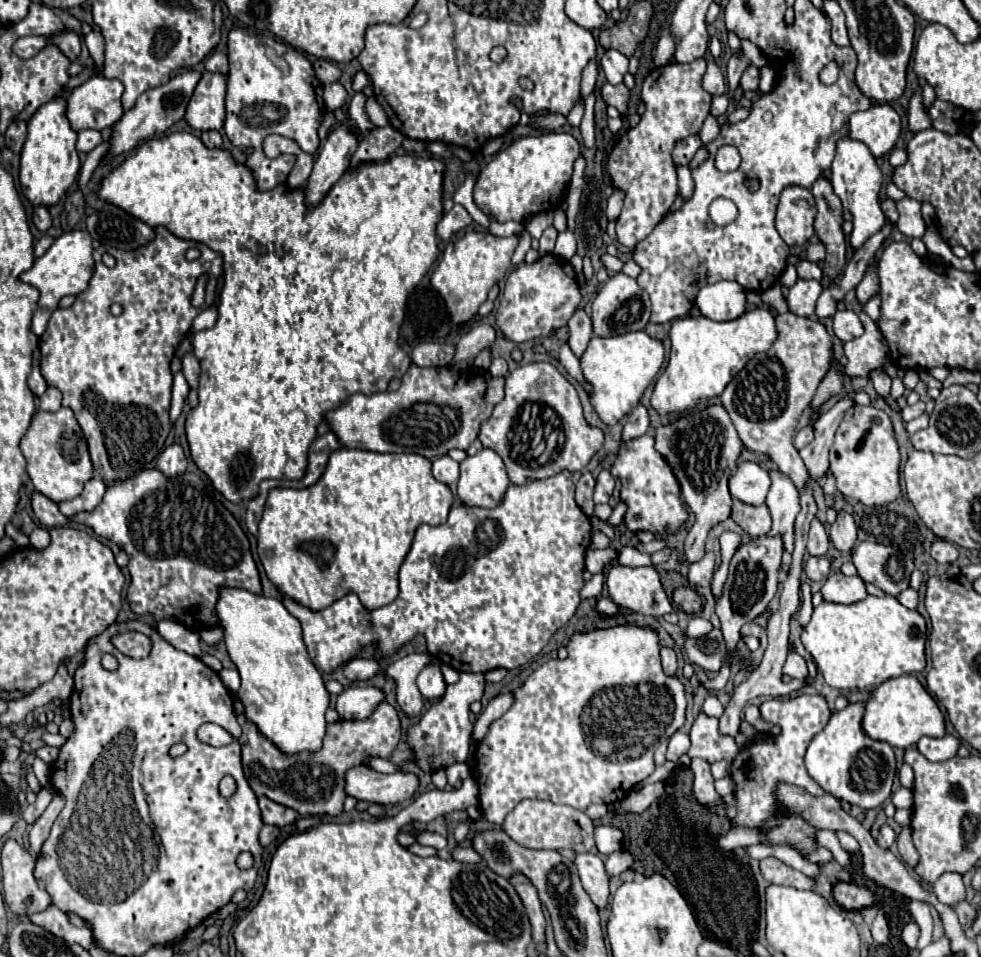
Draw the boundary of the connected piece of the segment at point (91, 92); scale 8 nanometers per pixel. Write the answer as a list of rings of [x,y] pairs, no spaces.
[[[93,76],[85,84],[77,86],[67,98],[67,118],[75,132],[93,128],[111,128],[121,116],[123,84],[103,76]]]

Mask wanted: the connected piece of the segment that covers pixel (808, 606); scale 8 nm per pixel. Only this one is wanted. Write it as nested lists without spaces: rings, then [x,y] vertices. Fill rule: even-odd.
[[[805,582],[801,583],[800,590],[802,593],[803,602],[801,604],[799,617],[797,617],[797,619],[800,625],[805,627],[809,623],[813,612],[812,594],[810,586]]]

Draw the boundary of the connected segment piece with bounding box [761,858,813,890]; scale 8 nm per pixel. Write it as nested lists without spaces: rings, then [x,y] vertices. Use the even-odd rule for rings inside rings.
[[[765,858],[765,860],[761,860],[761,872],[773,884],[793,886],[793,888],[801,888],[801,890],[811,890],[813,888],[813,880],[811,878],[807,878],[805,874],[801,874],[801,872],[789,868],[789,866],[785,866],[777,858]]]

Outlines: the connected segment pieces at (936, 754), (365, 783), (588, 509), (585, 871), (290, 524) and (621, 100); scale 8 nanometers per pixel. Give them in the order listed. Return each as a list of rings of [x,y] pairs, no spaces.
[[[945,734],[943,738],[923,736],[917,742],[917,748],[931,762],[945,762],[945,760],[949,760],[949,758],[953,758],[957,754],[959,744],[961,742],[955,736],[951,736],[951,734]]]
[[[369,766],[351,768],[345,774],[345,794],[365,802],[397,804],[409,800],[419,786],[419,778],[411,772],[379,774]]]
[[[583,472],[577,482],[577,492],[575,492],[575,498],[577,498],[577,504],[581,506],[581,510],[591,516],[593,514],[593,493],[595,488],[596,480],[589,472]]]
[[[577,854],[575,858],[581,882],[585,892],[591,896],[591,900],[597,904],[597,908],[605,908],[609,902],[609,878],[605,874],[603,862],[597,854]]]
[[[341,448],[329,456],[325,474],[317,484],[293,490],[273,488],[259,522],[259,558],[267,578],[279,592],[301,606],[319,612],[335,600],[357,594],[363,608],[377,610],[391,604],[397,594],[397,574],[411,548],[419,524],[439,526],[447,522],[454,495],[431,474],[431,462],[419,454],[379,454]]]
[[[605,82],[601,86],[601,98],[605,104],[615,106],[621,114],[627,112],[627,102],[629,102],[629,90],[625,84],[609,84]]]

